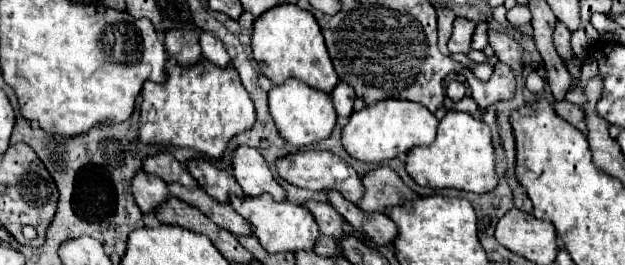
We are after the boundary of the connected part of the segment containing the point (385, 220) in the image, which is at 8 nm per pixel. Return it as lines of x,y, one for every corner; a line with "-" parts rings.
334,190
328,192
328,202
334,206
334,210
348,224
352,224
358,232
368,234
378,246
392,244
394,242
394,238
398,234
398,228
396,228
396,224
386,214
380,214
380,212
374,212
374,214
364,212
356,204
348,202
340,192
334,192

